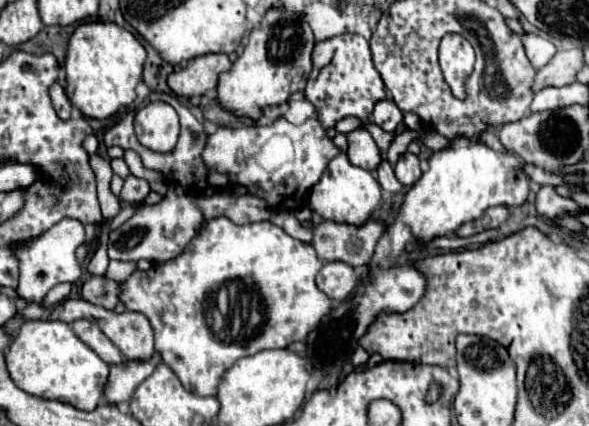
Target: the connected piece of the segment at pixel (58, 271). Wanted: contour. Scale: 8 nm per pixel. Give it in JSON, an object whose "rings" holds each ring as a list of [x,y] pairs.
{"rings":[[[64,218],[54,224],[44,236],[32,240],[26,246],[16,248],[20,258],[20,284],[18,294],[30,302],[40,302],[50,288],[60,284],[62,280],[78,280],[80,278],[80,264],[76,262],[76,248],[86,240],[84,224],[76,218]]]}

